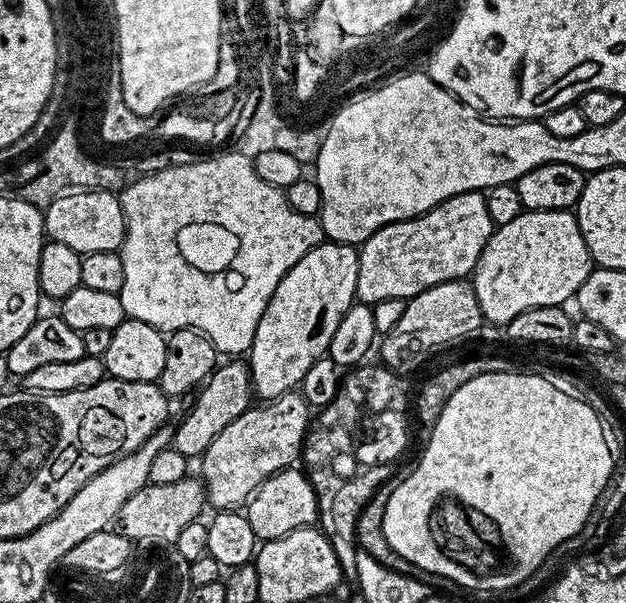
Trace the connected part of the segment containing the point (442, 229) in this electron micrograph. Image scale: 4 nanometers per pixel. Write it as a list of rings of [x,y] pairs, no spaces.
[[[476,190],[452,196],[419,218],[380,228],[358,250],[357,301],[373,304],[397,298],[409,300],[436,284],[473,275],[482,249],[495,229],[488,216],[486,195]]]

